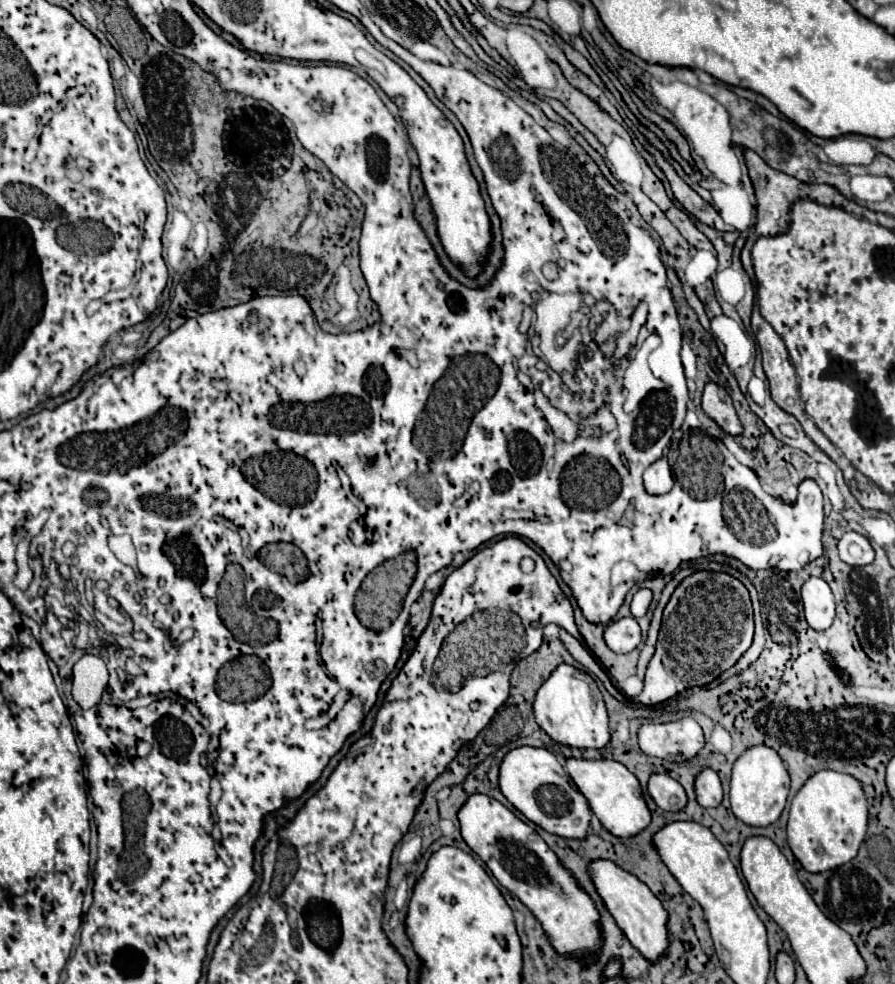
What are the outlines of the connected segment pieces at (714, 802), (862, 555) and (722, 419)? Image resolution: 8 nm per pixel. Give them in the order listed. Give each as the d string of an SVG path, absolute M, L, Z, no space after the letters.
M703 768L695 778L695 796L703 808L715 808L721 804L723 788L715 770Z
M849 530L840 538L840 558L853 568L871 564L875 552L865 536Z
M707 382L705 390L703 390L703 410L709 418L713 418L725 432L729 434L741 434L741 422L735 414L731 396L727 394L727 390L715 382Z

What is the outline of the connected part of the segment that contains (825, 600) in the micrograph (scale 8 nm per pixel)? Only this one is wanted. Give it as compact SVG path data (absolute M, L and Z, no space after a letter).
M811 576L801 590L805 618L811 628L825 630L835 618L835 600L829 584L817 576Z

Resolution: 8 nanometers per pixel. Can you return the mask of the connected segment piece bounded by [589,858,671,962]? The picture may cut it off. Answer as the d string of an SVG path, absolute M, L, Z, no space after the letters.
M603 858L591 860L589 876L595 884L597 894L605 902L611 916L615 918L617 926L623 930L623 934L629 938L629 942L641 952L641 956L647 958L649 962L657 962L657 960L665 958L667 948L671 944L669 942L669 928L667 928L669 914L663 908L661 900L651 892L651 888L647 888L647 884L643 884L631 872L617 866L613 860L603 860Z

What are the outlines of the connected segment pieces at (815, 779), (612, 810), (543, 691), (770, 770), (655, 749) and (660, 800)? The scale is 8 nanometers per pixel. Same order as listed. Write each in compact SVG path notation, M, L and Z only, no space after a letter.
M821 770L813 774L791 802L787 842L807 872L825 872L847 864L867 834L867 800L861 782L851 774Z
M567 758L565 770L577 784L579 792L587 798L591 810L599 818L599 822L613 834L613 836L635 836L639 834L649 822L651 814L641 794L639 780L617 760L585 760L585 758Z
M559 664L541 684L533 702L533 712L541 730L545 730L559 744L575 748L603 748L609 742L607 708L603 696L591 674L571 664Z
M757 744L747 748L733 764L733 774L731 774L731 808L733 814L751 826L769 826L773 824L789 796L789 786L791 786L791 776L787 772L787 766L777 750L765 744Z
M691 716L667 724L647 722L639 728L639 748L647 756L683 762L695 756L703 744L703 730Z
M651 774L647 790L661 810L681 810L687 802L683 786L667 774Z

